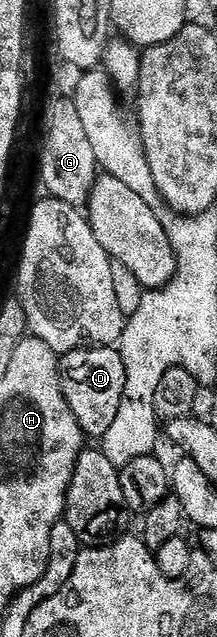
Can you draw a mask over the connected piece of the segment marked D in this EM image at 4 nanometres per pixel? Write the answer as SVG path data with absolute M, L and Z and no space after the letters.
M117 347L78 348L67 352L58 361L58 373L62 383L62 393L87 437L101 438L108 434L116 413L120 410L120 398L124 394L124 362Z

